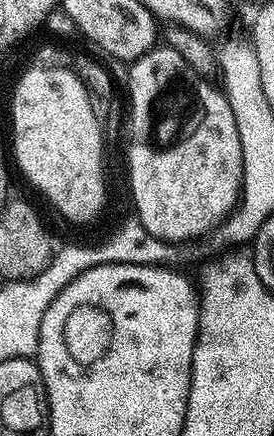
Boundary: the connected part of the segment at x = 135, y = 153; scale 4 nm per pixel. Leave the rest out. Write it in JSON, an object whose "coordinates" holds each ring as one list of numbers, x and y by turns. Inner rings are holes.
{"coordinates":[[165,45,155,46,140,58,133,60,130,67,130,128,126,131,126,167,130,170,130,195,134,198,136,218,152,233,152,237,160,237,165,243,179,245,197,240,211,232,235,207,242,193,242,154,240,153,240,133,236,133,236,117,232,117,232,109,228,105,225,94,217,86,210,84,209,78,199,75,198,70,180,53]]}

